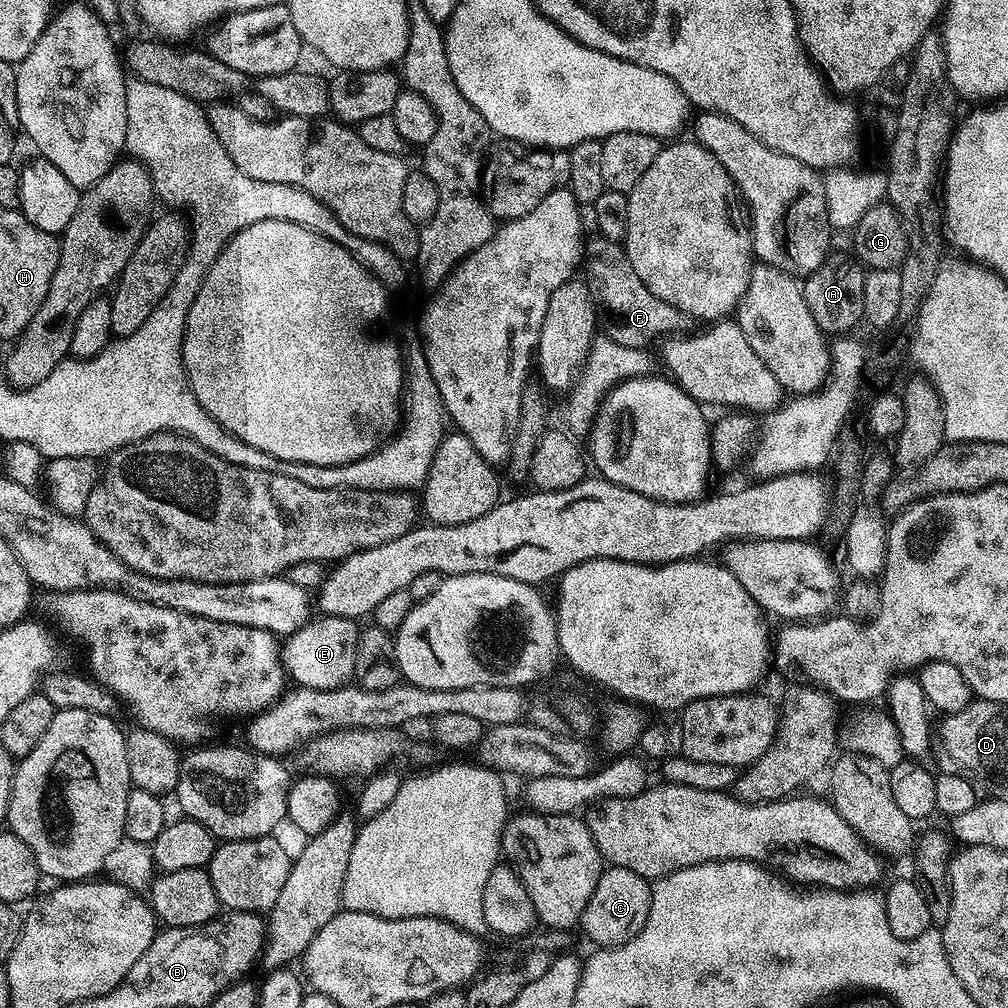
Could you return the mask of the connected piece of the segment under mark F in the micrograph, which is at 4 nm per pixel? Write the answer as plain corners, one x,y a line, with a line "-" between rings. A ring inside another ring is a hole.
603,238
589,239
586,259
582,264
582,276
596,303
599,323
603,331
604,328
608,331
605,332
607,339
616,340
627,348
647,349
648,344
654,343
663,332
688,334
693,331
693,321
687,314
679,312
646,290
642,278
634,274
634,266
630,266
630,258
624,253
623,243

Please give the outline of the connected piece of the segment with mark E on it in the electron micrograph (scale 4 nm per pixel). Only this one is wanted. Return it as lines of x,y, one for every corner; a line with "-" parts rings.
321,615
319,617
320,620
317,618
312,618
308,621
307,624
301,626
296,633
292,634
291,636
287,637
283,641
282,644
282,659
284,661
284,666
289,677
292,676
296,679
295,683
299,685
301,688
313,688
314,690
330,690
331,688
343,688
345,685
349,683
356,675
356,659
358,658
358,638
361,634
361,629
359,627
356,628
357,621
355,619
346,617
346,616
326,616

